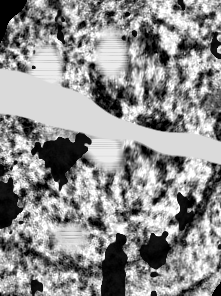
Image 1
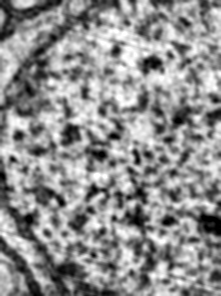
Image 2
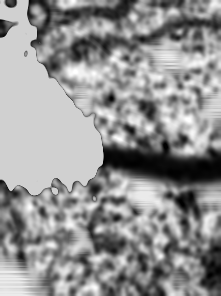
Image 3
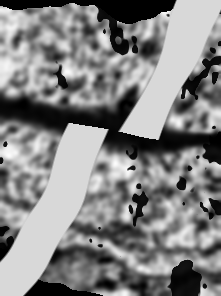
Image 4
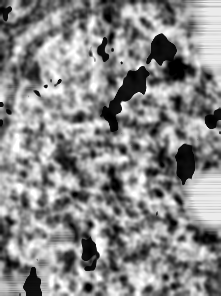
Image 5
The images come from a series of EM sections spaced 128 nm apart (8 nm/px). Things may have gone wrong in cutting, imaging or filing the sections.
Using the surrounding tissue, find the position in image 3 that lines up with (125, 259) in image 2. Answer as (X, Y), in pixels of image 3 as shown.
(92, 234)

